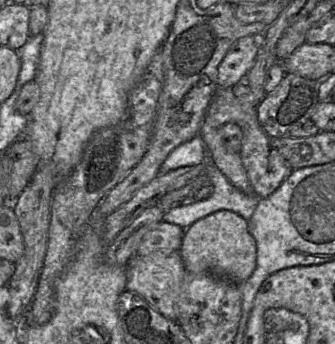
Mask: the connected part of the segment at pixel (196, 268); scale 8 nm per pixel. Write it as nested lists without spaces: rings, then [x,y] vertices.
[[[229,210],[211,213],[185,229],[180,254],[188,272],[211,274],[237,284],[247,280],[256,267],[256,242],[248,229],[248,223],[239,214]]]

